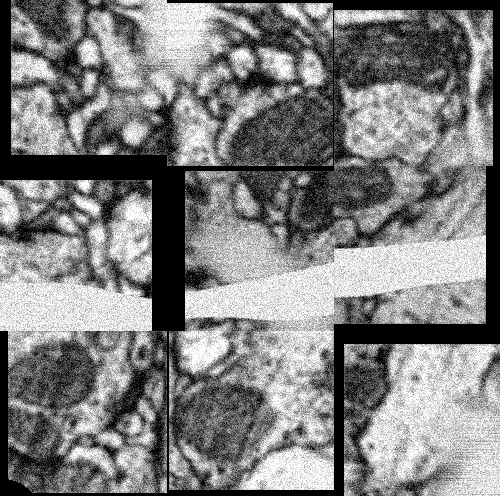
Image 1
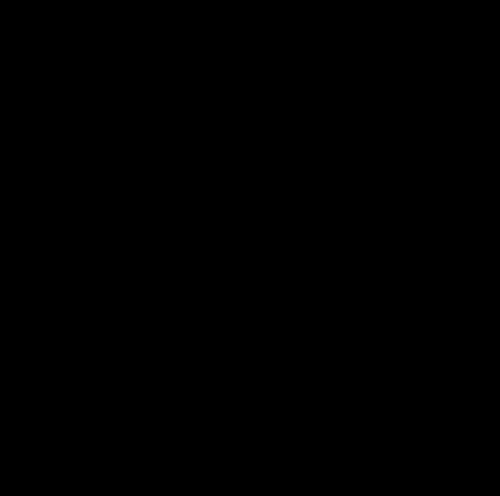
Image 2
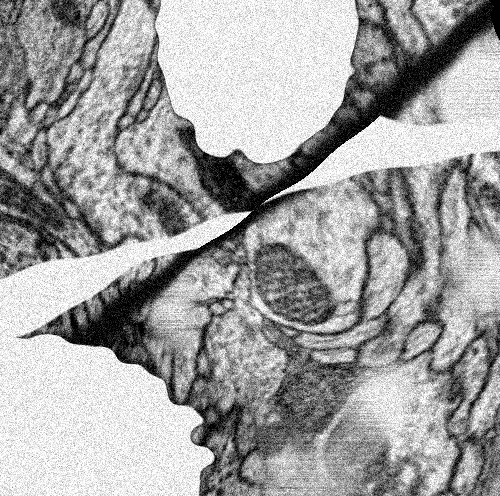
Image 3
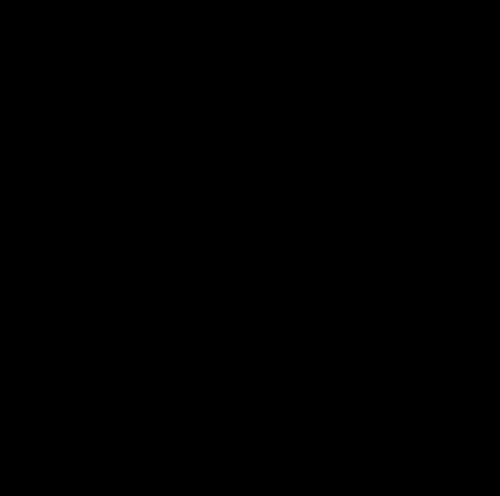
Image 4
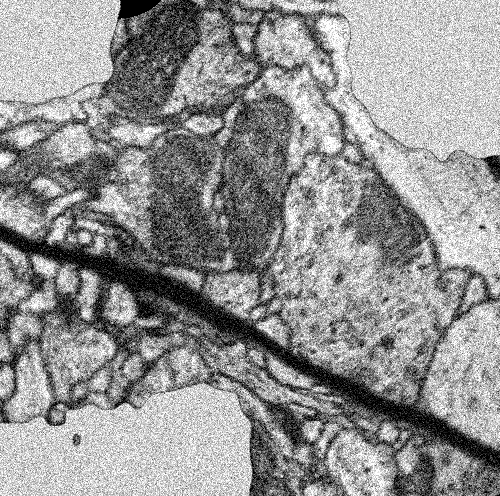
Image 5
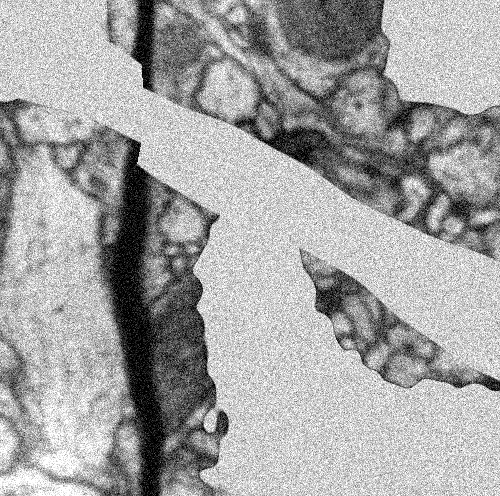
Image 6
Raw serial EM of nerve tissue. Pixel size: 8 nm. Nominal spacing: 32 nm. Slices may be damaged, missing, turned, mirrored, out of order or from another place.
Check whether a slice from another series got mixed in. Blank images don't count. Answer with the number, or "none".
3

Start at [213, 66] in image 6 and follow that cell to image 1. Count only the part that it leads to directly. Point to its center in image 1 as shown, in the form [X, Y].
[200, 339]

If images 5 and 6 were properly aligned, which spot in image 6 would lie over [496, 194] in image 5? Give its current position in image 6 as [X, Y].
[5, 272]

